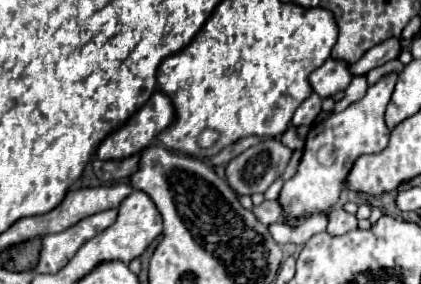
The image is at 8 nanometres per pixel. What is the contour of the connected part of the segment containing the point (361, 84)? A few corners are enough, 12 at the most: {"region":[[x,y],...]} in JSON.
{"region":[[366,74],[354,76],[346,96],[336,102],[334,112],[360,100],[368,88]]}

